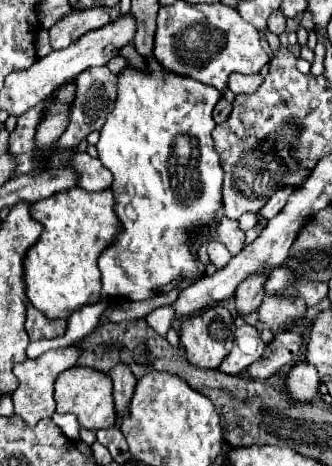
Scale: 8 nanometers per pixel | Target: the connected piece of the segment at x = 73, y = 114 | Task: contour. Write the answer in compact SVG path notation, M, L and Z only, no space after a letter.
M100 66L100 68L88 68L84 72L80 72L74 78L76 84L76 96L74 102L70 104L70 122L68 128L62 132L62 136L58 138L56 146L52 150L64 150L64 148L76 148L80 140L84 140L90 132L94 130L102 130L106 116L114 110L114 102L116 102L116 84L118 84L118 76L112 74L108 70L108 66Z

